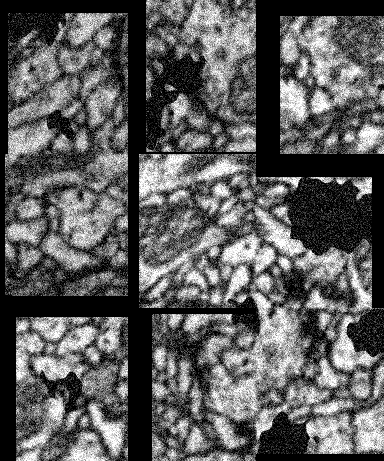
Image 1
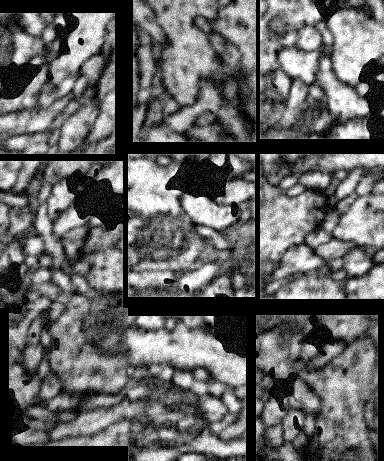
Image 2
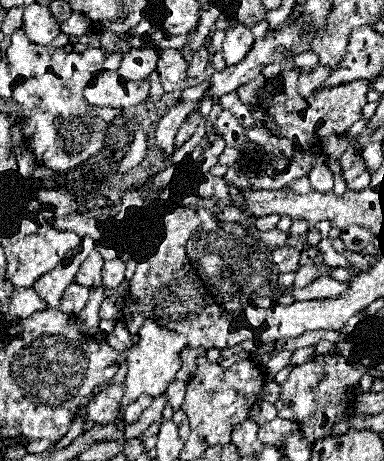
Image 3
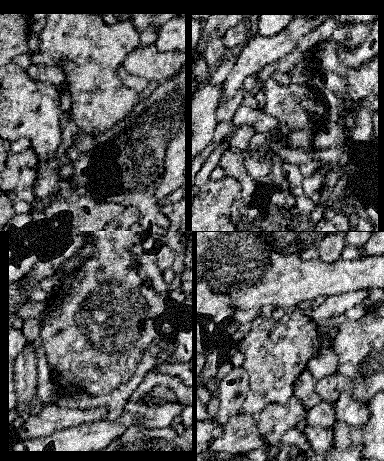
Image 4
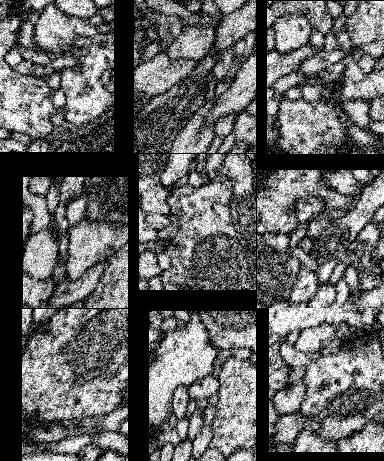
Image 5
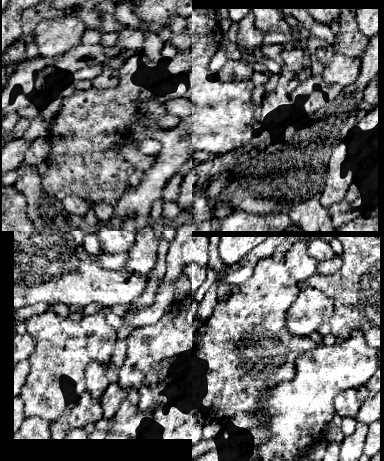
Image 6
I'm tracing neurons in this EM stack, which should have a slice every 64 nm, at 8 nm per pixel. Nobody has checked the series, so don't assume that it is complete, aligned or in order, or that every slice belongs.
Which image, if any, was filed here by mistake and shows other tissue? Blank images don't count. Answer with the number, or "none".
none

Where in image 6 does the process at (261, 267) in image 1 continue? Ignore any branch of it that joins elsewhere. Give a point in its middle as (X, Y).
(320, 250)

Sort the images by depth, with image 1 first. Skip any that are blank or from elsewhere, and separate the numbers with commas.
1, 2, 3, 4, 5, 6

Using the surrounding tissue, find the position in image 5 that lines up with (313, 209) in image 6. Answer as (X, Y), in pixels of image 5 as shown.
(150, 184)

